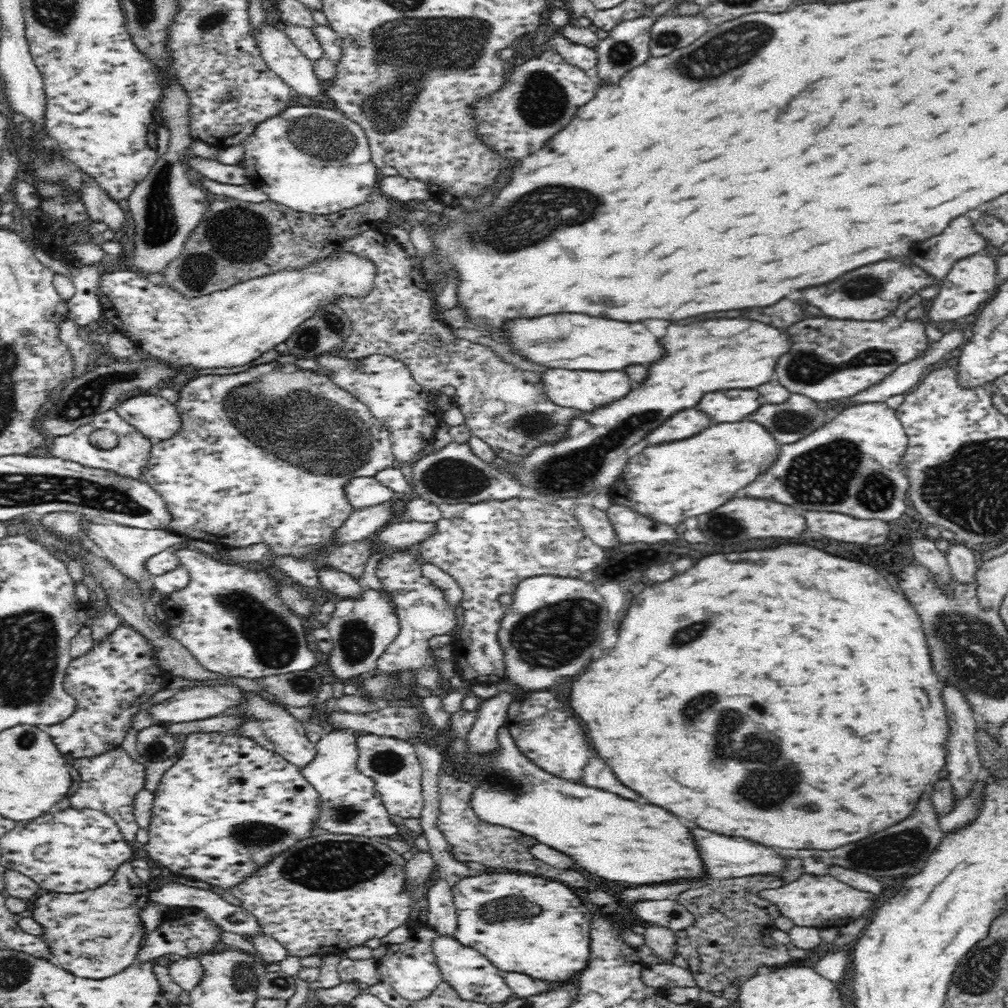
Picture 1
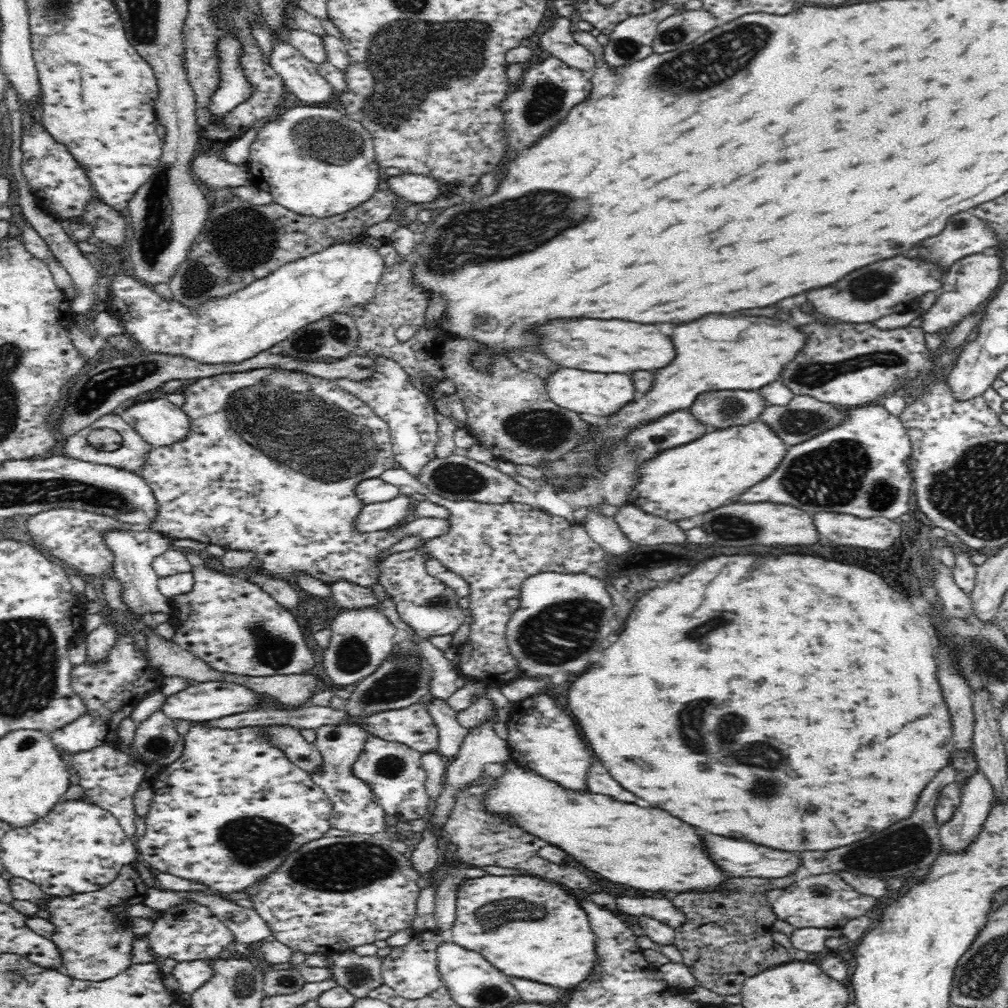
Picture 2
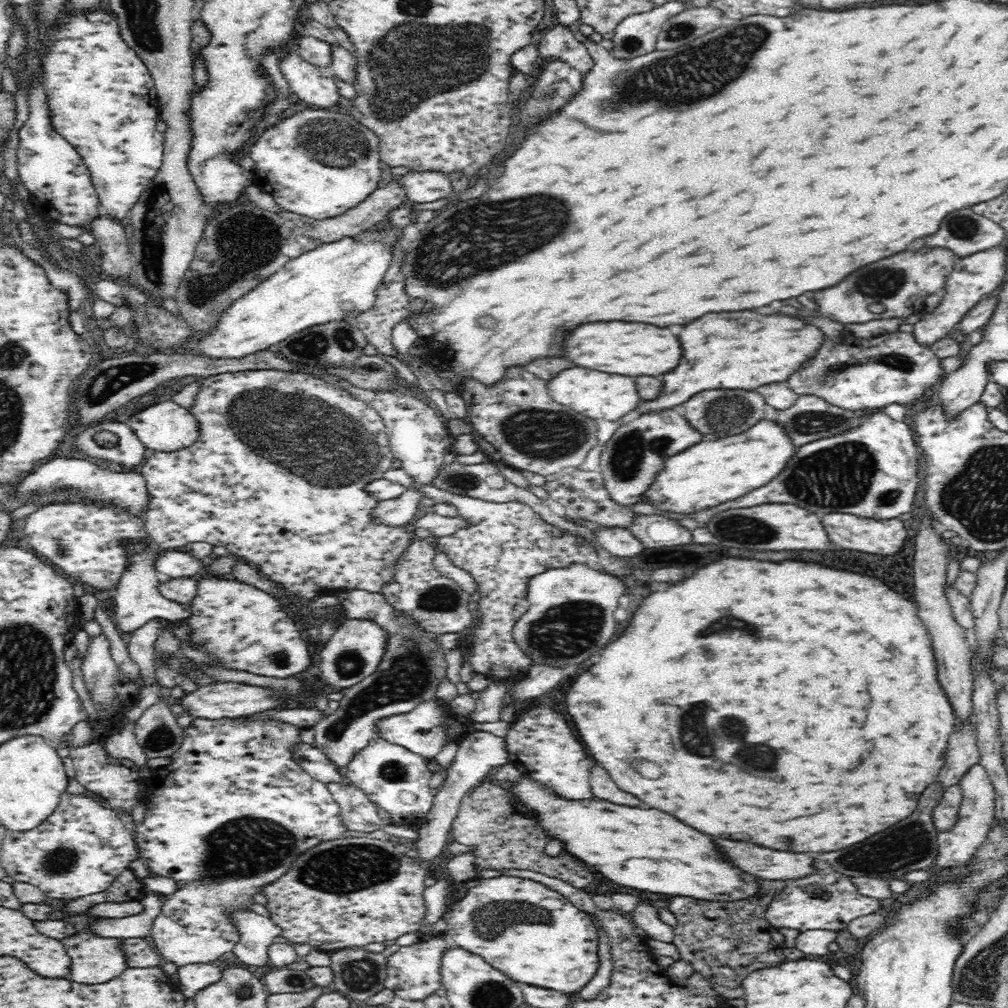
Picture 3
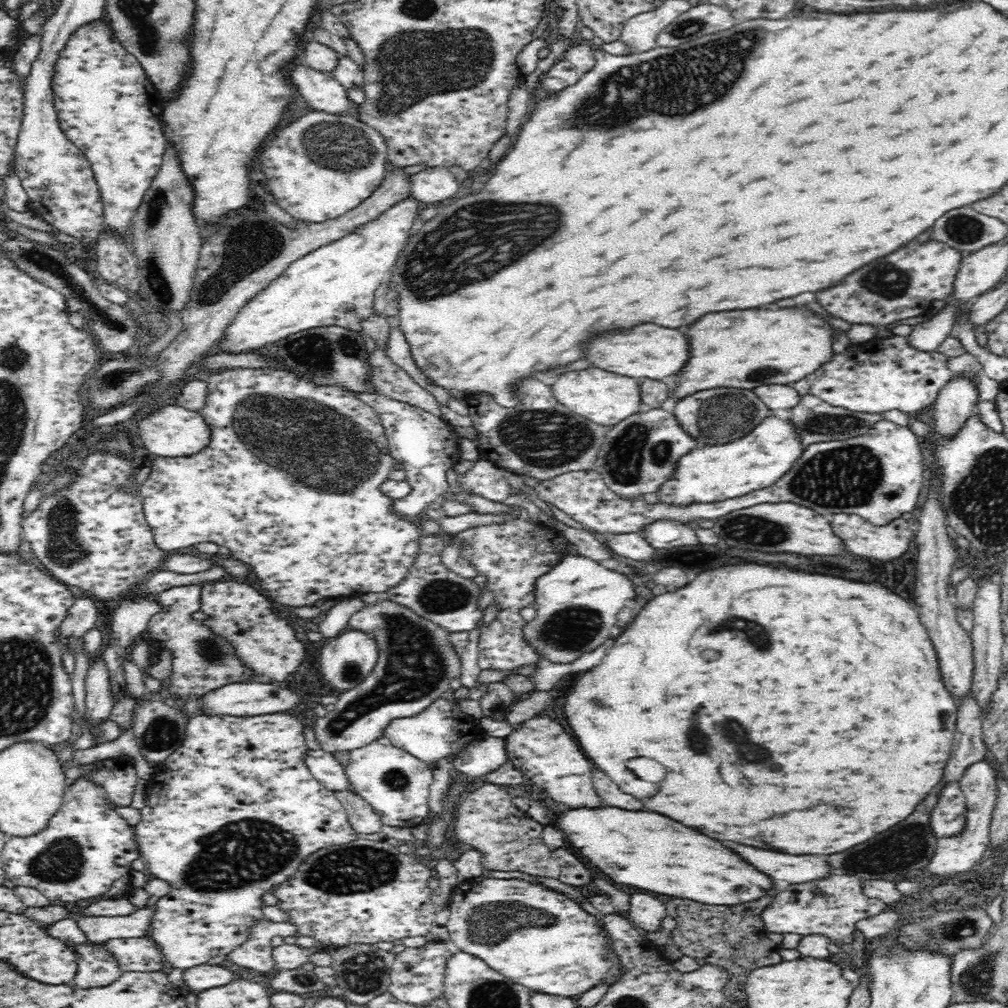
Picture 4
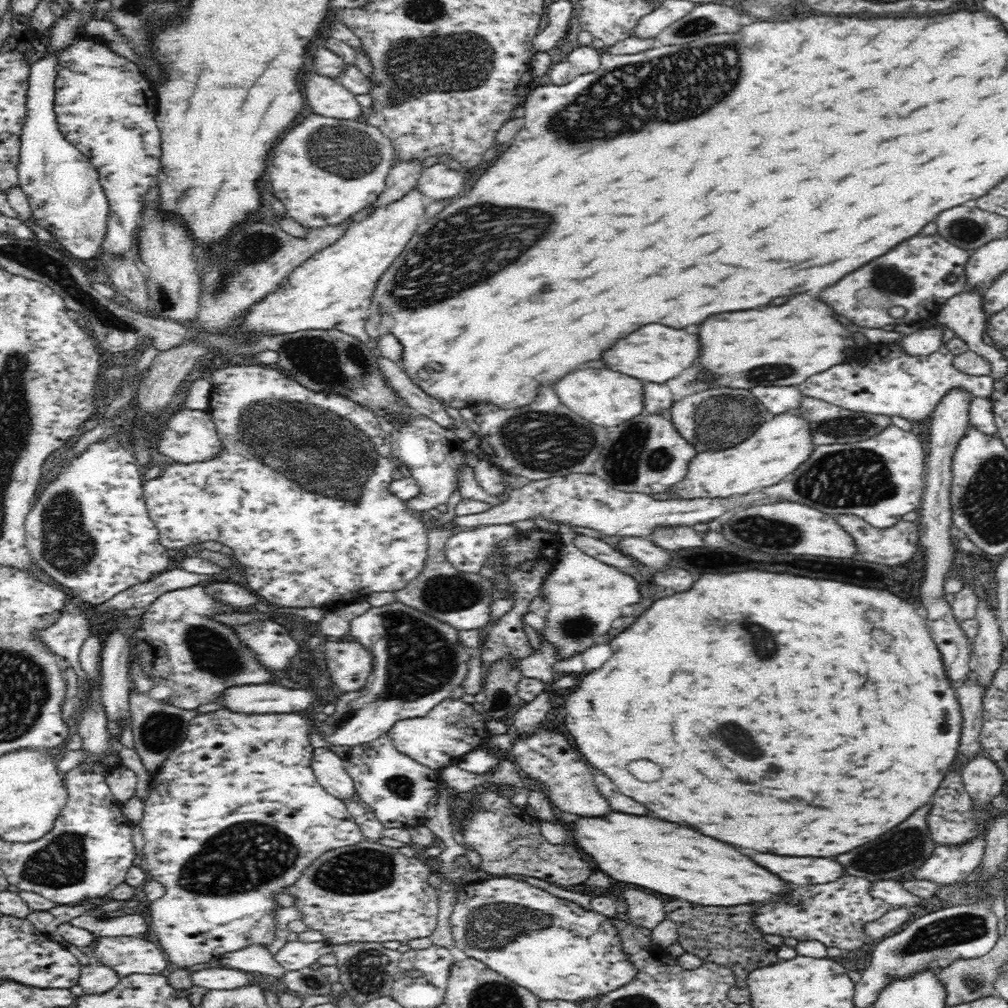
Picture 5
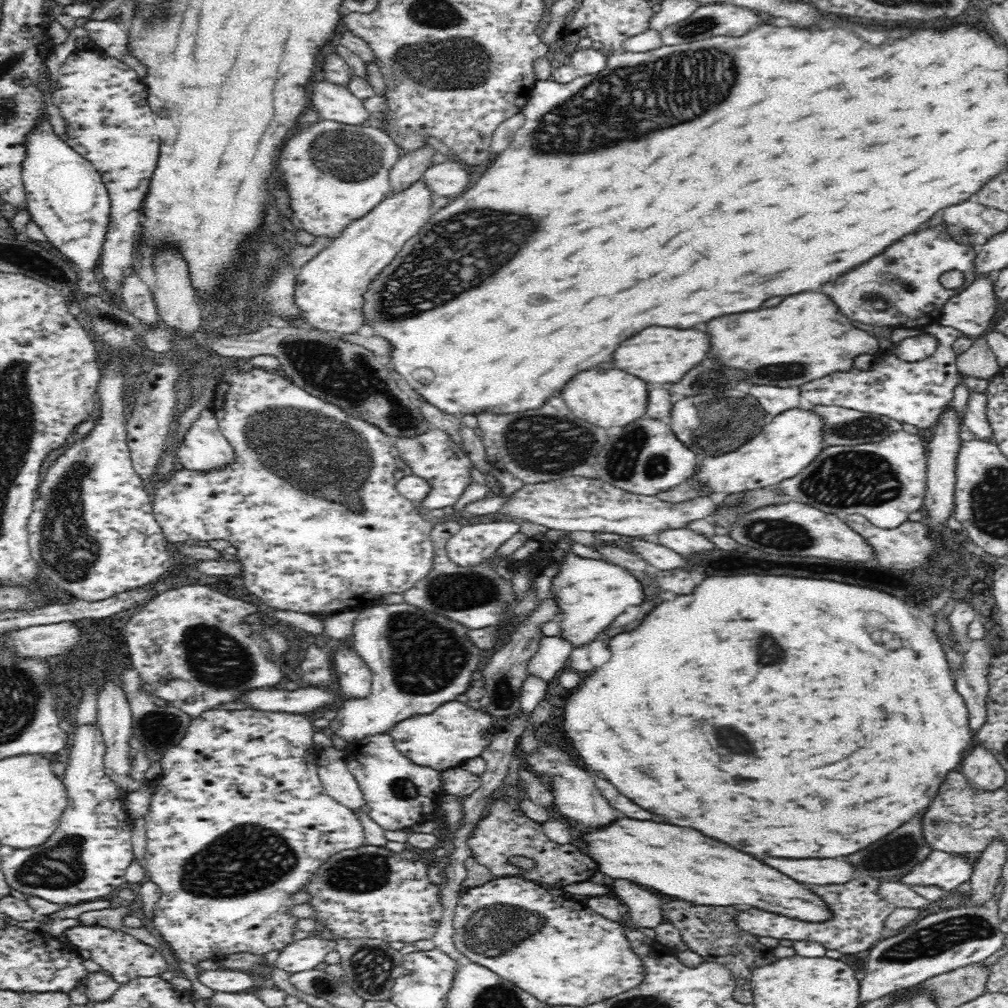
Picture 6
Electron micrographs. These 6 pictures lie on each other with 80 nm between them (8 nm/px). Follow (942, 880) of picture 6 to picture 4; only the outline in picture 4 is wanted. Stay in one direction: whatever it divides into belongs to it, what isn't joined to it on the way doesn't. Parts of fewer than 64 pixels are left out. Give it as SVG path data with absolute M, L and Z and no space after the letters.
M986 759L976 761L964 769L958 781L966 797L968 819L966 830L956 838L938 838L934 854L928 861L926 868L923 868L930 876L956 878L956 876L966 874L968 870L972 870L984 858L984 852L986 852L989 845L989 828L997 804L997 771L995 765L988 763Z

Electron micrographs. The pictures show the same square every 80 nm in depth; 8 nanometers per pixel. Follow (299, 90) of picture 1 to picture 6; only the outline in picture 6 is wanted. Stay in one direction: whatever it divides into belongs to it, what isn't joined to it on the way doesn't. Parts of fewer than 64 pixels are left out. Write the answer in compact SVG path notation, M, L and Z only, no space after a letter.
M323 80L316 82L313 88L311 101L323 120L348 126L362 126L370 120L371 113L366 110L364 102L348 87Z

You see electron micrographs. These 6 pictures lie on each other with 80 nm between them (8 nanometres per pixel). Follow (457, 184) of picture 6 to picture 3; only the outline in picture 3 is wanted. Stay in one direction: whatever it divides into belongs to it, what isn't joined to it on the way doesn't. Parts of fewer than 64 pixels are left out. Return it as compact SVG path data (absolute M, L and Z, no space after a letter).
M410 170L399 177L398 181L405 186L407 199L411 203L430 204L442 198L449 198L454 190L448 174L438 170Z

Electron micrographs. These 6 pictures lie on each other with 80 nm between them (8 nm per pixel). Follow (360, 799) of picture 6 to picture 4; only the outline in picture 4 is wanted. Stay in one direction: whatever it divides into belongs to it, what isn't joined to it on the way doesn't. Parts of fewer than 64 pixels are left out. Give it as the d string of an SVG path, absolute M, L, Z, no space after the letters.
M309 750L306 765L312 776L330 792L349 792L351 788L346 775L344 760L324 750Z

